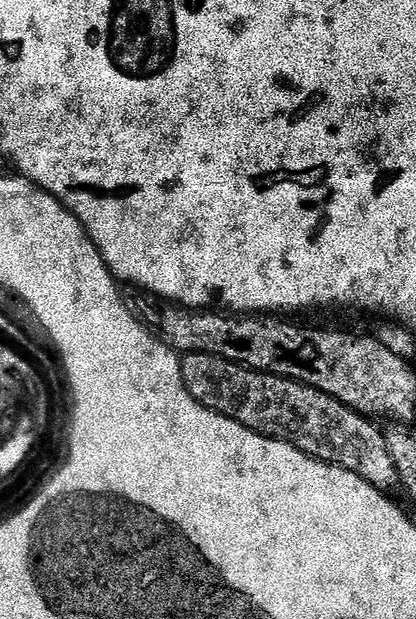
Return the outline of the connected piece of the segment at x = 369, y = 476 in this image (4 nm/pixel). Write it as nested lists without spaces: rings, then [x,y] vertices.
[[[201,352],[187,353],[180,361],[182,382],[186,390],[202,406],[254,430],[272,440],[285,440],[323,464],[333,464],[358,474],[378,491],[392,494],[399,489],[400,478],[379,423],[355,412],[350,406],[322,394],[297,380],[259,372]]]

